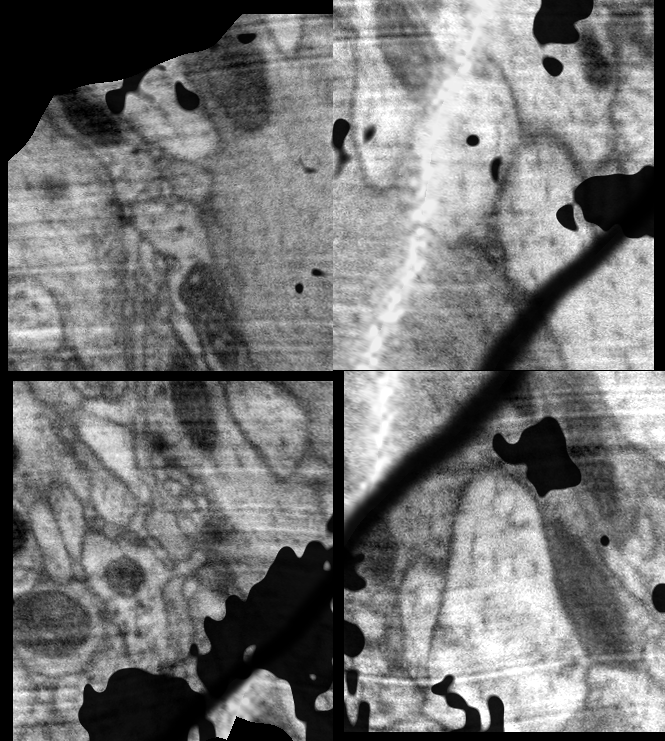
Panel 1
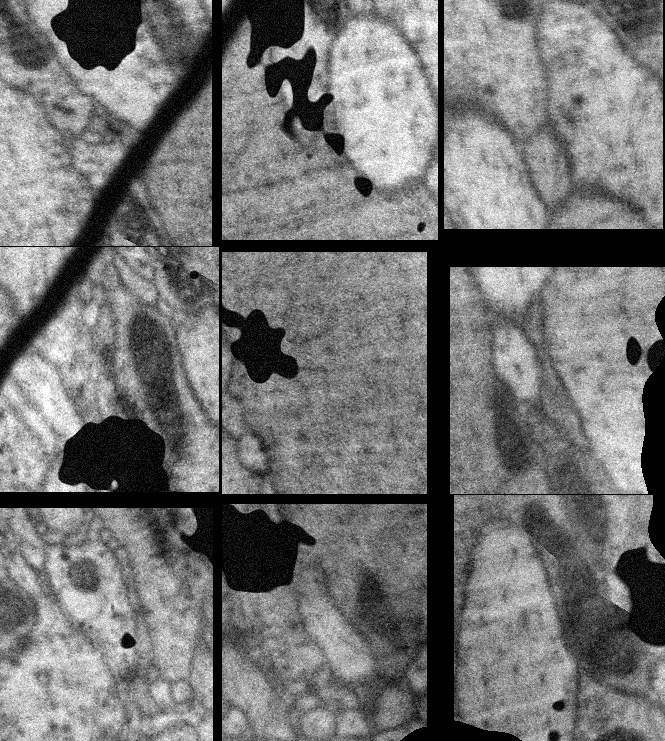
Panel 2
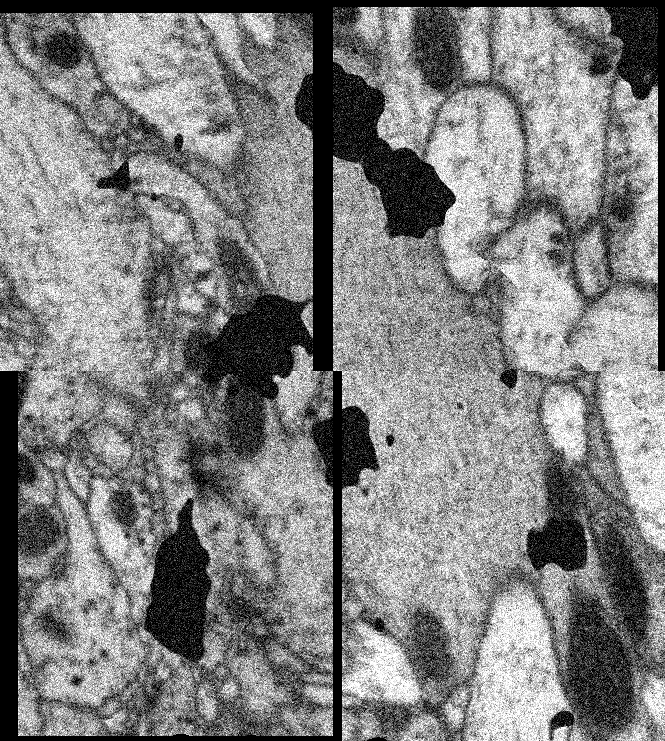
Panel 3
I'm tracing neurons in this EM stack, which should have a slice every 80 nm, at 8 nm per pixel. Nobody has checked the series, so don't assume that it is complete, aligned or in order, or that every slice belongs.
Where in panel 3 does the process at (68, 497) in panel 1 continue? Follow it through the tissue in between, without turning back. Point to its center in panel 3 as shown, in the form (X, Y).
(79, 478)

